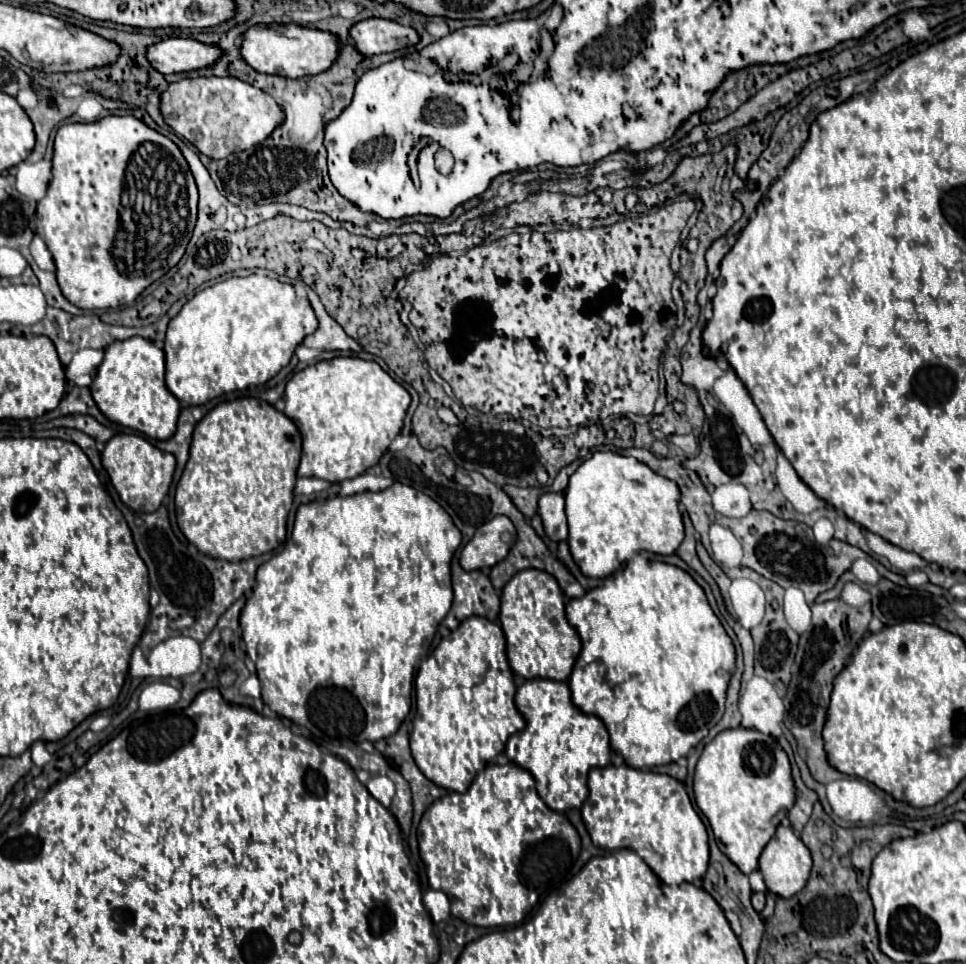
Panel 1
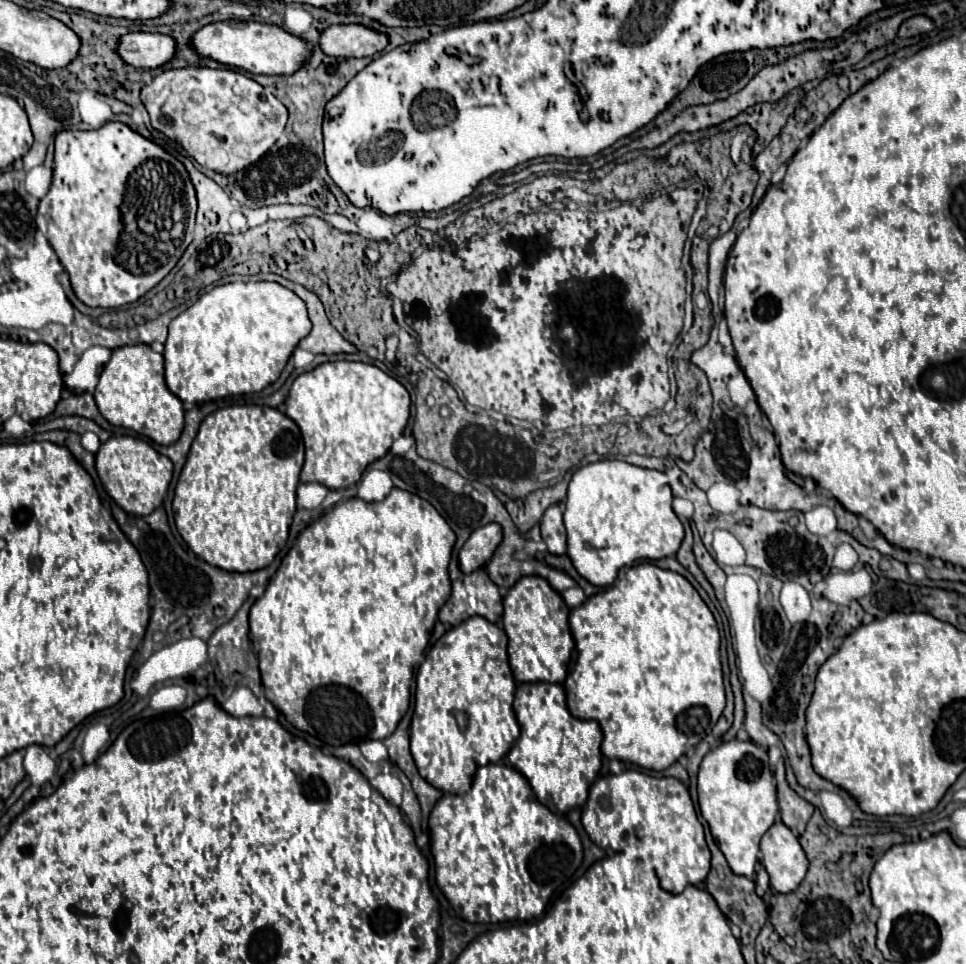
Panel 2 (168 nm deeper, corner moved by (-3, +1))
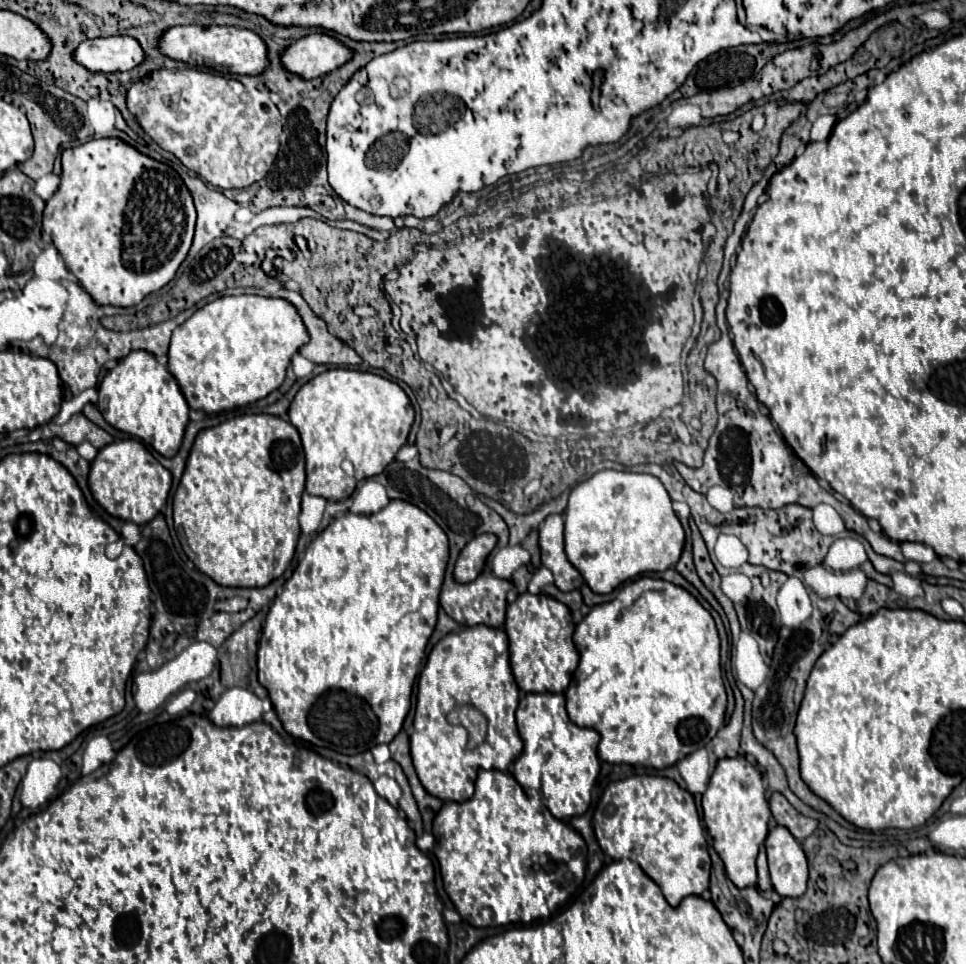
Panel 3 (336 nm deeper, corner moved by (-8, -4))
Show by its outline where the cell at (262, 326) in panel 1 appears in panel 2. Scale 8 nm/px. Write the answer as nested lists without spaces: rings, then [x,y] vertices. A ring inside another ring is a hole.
[[[230,282],[230,284],[216,286],[214,290],[206,292],[204,296],[200,296],[188,310],[184,310],[180,316],[176,316],[170,322],[168,340],[164,344],[166,346],[166,350],[164,350],[164,360],[166,360],[166,386],[182,402],[206,402],[206,400],[214,400],[214,398],[226,398],[226,396],[232,396],[232,394],[260,392],[260,390],[264,390],[268,384],[272,384],[280,376],[280,372],[284,370],[288,358],[294,352],[294,348],[308,334],[310,334],[310,318],[308,318],[308,310],[306,310],[304,300],[300,296],[296,296],[292,290],[280,286],[278,282]]]

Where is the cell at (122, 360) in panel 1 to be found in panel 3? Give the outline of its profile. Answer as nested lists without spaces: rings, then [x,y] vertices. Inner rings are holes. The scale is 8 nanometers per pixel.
[[[131,351],[103,377],[97,407],[109,425],[141,439],[163,457],[173,457],[179,451],[189,423],[189,405],[177,379],[147,351]]]

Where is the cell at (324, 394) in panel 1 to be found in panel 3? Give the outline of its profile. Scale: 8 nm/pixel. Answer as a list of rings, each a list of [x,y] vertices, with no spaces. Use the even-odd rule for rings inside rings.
[[[327,369],[307,381],[295,395],[289,407],[289,421],[299,431],[303,451],[305,451],[305,471],[307,471],[307,483],[305,491],[309,495],[319,495],[327,501],[341,501],[347,499],[355,485],[363,479],[375,477],[383,473],[383,469],[395,459],[395,453],[407,443],[409,429],[413,425],[413,407],[405,391],[375,373],[369,371],[355,371],[355,369]],[[343,461],[349,461],[353,465],[353,475],[347,475],[343,471]]]

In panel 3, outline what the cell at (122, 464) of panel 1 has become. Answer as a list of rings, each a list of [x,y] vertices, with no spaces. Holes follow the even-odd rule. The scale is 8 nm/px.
[[[135,439],[109,443],[99,449],[89,471],[89,489],[95,501],[113,517],[133,521],[137,525],[149,523],[165,505],[171,489],[171,473]]]

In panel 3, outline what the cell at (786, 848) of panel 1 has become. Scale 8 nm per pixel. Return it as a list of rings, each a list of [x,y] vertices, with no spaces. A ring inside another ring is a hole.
[[[773,827],[765,839],[773,889],[781,897],[801,897],[807,889],[807,857],[787,827]]]

